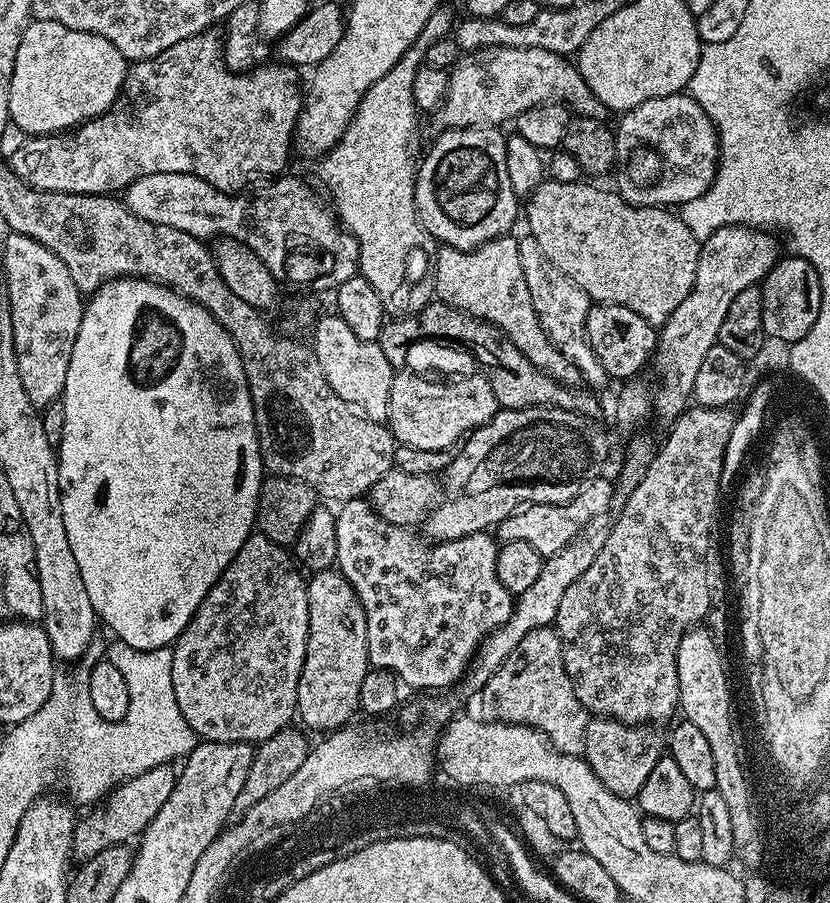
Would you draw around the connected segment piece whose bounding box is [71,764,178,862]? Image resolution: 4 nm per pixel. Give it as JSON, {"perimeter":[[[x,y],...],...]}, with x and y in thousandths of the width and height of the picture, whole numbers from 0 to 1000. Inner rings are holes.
{"perimeter":[[[193,846],[189,850],[182,850],[165,859],[157,859],[153,864],[143,865],[133,877],[124,883],[123,891],[110,896],[111,899],[102,908],[93,907],[87,919],[87,942],[93,953],[100,955],[113,950],[123,941],[128,941],[139,935],[154,935],[163,931],[172,922],[173,917],[190,897],[195,897],[195,888],[205,884],[205,879],[212,869],[214,858],[211,849]]]}

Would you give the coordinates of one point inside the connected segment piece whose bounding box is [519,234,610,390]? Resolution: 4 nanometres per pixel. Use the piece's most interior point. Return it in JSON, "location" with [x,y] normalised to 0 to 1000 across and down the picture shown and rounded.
{"location":[676,340]}

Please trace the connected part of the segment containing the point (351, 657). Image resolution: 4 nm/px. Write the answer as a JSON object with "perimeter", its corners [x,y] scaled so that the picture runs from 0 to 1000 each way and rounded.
{"perimeter":[[[404,628],[390,633],[375,635],[370,643],[373,667],[373,693],[369,711],[369,729],[364,733],[364,746],[359,751],[359,773],[357,787],[359,797],[367,807],[377,806],[386,813],[395,813],[410,808],[428,790],[433,790],[433,765],[436,764],[437,752],[445,744],[443,712],[441,711],[441,680],[427,649]]]}

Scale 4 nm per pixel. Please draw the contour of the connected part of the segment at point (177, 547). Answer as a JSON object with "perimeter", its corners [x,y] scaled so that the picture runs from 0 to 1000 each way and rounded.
{"perimeter":[[[172,308],[133,310],[123,316],[118,322],[110,324],[108,331],[102,336],[99,361],[94,361],[94,374],[89,379],[89,392],[84,392],[84,410],[80,410],[80,427],[75,442],[80,458],[75,489],[70,493],[70,534],[72,535],[72,555],[75,556],[75,578],[80,578],[80,596],[84,596],[84,609],[89,609],[89,618],[94,621],[94,636],[99,636],[99,649],[104,649],[104,658],[108,658],[108,671],[113,671],[119,690],[124,694],[127,691],[128,694],[135,695],[136,702],[140,703],[136,705],[143,712],[172,722],[201,718],[211,713],[212,708],[219,702],[219,698],[224,698],[229,684],[234,684],[239,671],[243,671],[243,667],[248,662],[248,658],[253,658],[258,645],[263,645],[263,640],[277,627],[277,622],[282,622],[287,609],[292,609],[293,601],[308,585],[308,561],[313,550],[313,539],[320,530],[320,519],[313,502],[313,491],[306,467],[304,437],[296,419],[296,410],[292,405],[289,384],[281,379],[273,365],[251,347],[249,341],[237,337],[235,332],[225,332],[224,329],[217,328],[208,319],[200,319],[198,316],[188,313],[187,310]]]}

